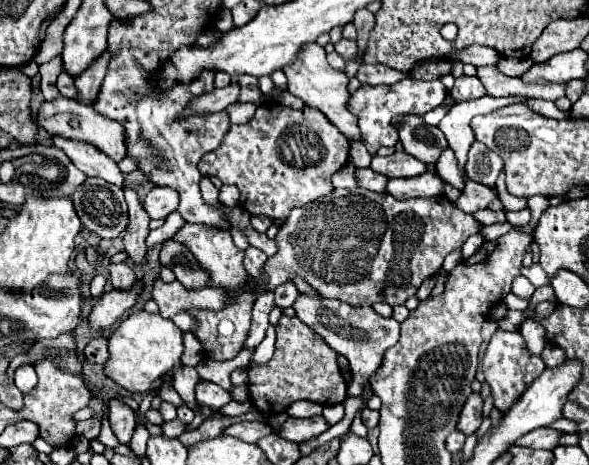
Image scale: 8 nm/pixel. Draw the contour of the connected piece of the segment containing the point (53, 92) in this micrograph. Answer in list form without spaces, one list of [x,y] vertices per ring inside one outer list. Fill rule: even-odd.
[[[55,56],[53,60],[45,62],[39,66],[39,74],[41,74],[41,92],[45,96],[45,100],[53,100],[53,96],[59,96],[57,92],[57,78],[63,72],[63,60],[61,56]]]

